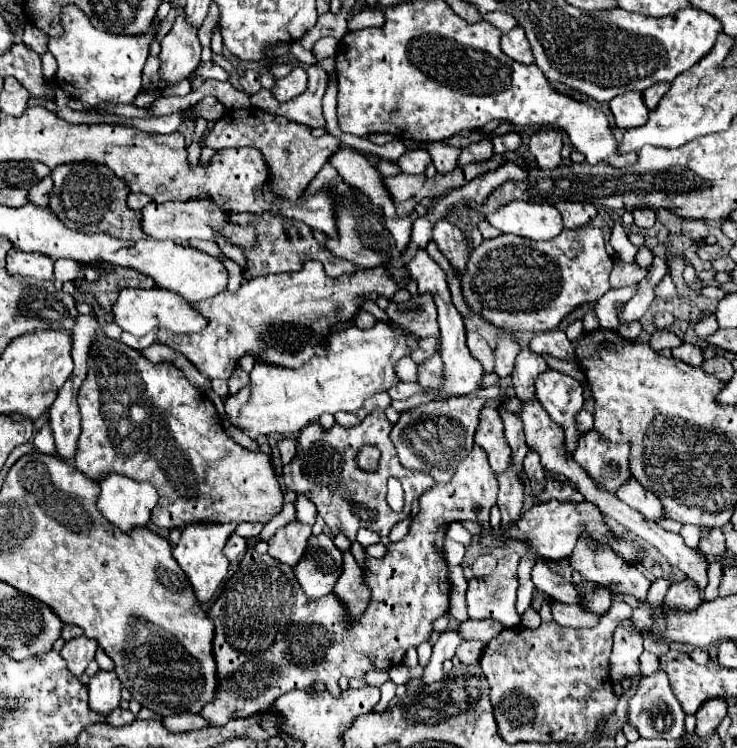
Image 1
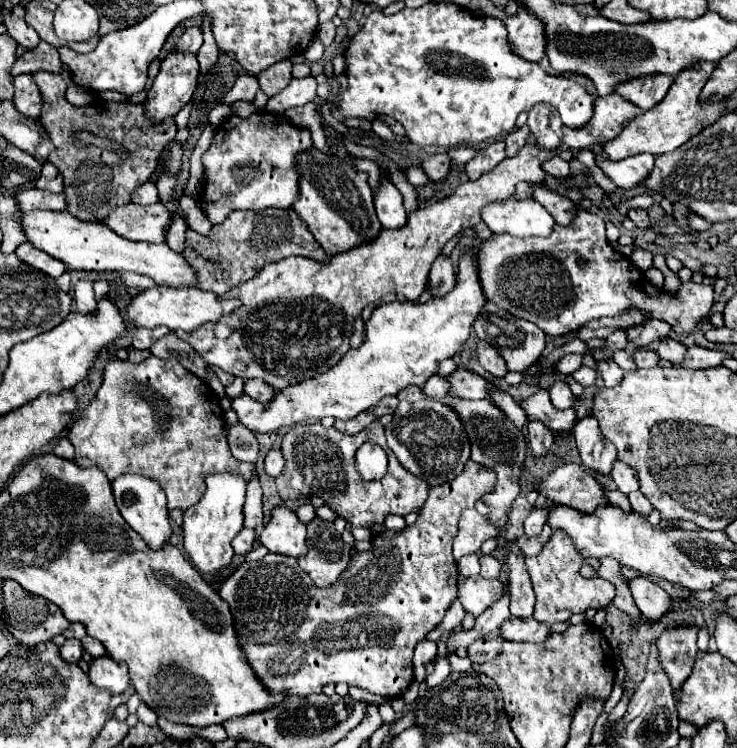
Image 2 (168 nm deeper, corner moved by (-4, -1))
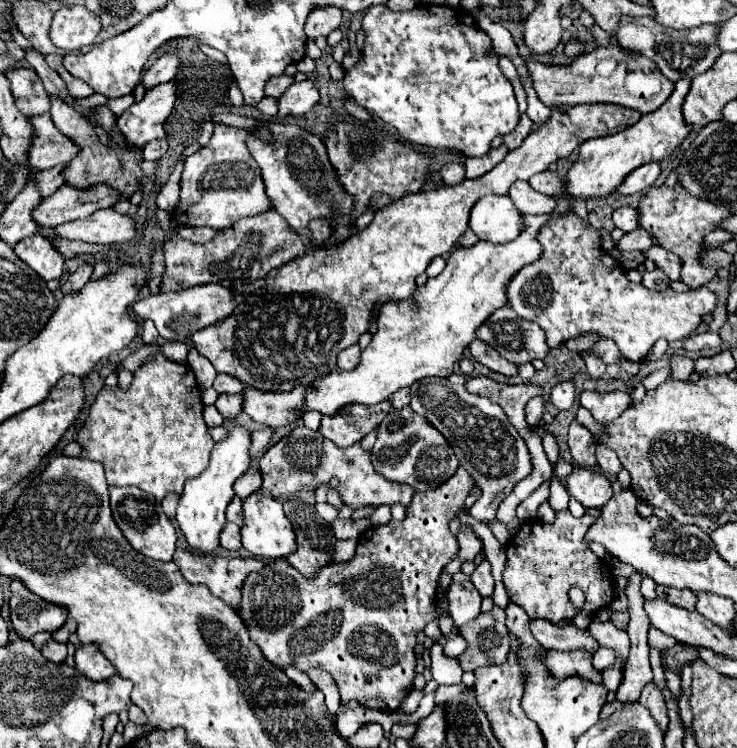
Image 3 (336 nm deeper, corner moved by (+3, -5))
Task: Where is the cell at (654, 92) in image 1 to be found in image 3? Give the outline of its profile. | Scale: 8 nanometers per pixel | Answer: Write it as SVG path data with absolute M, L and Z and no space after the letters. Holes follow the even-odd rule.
M620 46L596 48L580 56L570 66L544 66L540 62L526 62L538 98L550 108L576 104L620 104L638 110L640 114L660 108L674 90L674 84L668 82L668 78L664 78L656 66L648 64L652 64L652 60L644 56L622 58Z

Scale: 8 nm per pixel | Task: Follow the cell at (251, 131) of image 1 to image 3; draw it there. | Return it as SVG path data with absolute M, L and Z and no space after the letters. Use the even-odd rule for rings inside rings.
M216 124L210 142L196 154L186 158L182 172L182 190L176 212L172 214L186 226L208 226L214 230L230 228L238 218L256 216L272 208L272 202L264 190L264 180L260 168L254 164L252 154L246 146L248 138L256 136L262 142L272 142L272 132L264 126L256 130L234 128L226 124Z

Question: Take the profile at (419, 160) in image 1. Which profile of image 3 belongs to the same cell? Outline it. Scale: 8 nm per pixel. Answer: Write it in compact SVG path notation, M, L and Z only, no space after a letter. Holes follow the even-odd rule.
M446 164L440 168L440 176L444 184L460 184L464 180L464 166L462 164Z

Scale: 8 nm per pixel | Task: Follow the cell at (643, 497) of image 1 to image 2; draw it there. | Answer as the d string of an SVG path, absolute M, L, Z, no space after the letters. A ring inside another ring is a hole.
M617 460L617 462L613 464L613 468L611 468L611 478L613 478L613 482L617 484L617 490L621 490L623 494L629 494L629 492L633 492L633 490L639 490L639 480L637 480L635 470L633 470L629 464L621 462L621 460Z

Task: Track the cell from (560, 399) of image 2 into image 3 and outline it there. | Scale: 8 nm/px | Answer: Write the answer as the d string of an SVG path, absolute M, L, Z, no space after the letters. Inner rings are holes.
M560 382L554 386L552 394L550 394L550 402L558 408L558 410L570 410L574 404L574 384L572 382Z

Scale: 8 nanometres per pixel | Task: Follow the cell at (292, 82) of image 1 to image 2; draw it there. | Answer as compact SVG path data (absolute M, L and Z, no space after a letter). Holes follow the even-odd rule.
M307 76L307 78L301 78L301 80L293 78L283 92L269 98L265 110L281 116L289 108L303 106L303 104L311 102L311 98L315 98L315 88L317 88L317 82L315 82L313 76Z

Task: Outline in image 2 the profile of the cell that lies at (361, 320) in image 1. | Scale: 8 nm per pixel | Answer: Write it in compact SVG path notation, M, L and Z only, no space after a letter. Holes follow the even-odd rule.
M357 318L355 320L355 330L351 334L351 348L361 346L363 338L365 338L365 322L363 322L363 318Z

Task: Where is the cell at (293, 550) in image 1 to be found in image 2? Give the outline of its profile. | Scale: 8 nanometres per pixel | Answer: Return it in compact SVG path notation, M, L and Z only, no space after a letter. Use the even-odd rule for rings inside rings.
M279 504L271 510L271 518L259 534L259 542L269 552L287 554L299 558L307 552L305 546L305 524L287 506Z

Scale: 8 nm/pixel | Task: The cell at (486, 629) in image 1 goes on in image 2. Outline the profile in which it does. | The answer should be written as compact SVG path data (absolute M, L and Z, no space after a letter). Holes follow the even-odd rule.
M503 622L501 634L511 642L545 642L553 630L543 622Z

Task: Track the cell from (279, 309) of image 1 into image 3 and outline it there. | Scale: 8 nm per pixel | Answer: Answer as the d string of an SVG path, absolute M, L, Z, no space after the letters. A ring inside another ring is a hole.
M576 104L570 106L568 114L552 112L552 120L532 132L520 148L510 150L508 156L496 164L488 174L476 180L464 180L456 186L438 186L430 192L406 194L404 198L392 202L384 210L380 210L370 226L364 230L356 230L346 242L338 242L330 248L318 248L308 252L306 256L294 258L272 270L262 286L250 290L246 300L236 306L236 314L224 318L224 322L216 322L216 326L206 326L192 334L194 348L206 356L216 372L230 374L240 378L246 386L266 390L266 392L290 392L294 386L308 386L314 380L326 376L336 368L336 358L342 350L356 344L360 334L368 330L368 320L372 318L372 306L380 296L388 298L412 298L416 292L416 276L422 274L432 258L448 254L456 240L468 228L468 216L472 206L486 194L508 194L510 186L520 180L530 180L534 174L548 170L552 162L558 158L568 158L584 140L600 138L616 134L640 120L640 112L622 108L616 104ZM360 286L360 288L358 288ZM298 314L308 314L308 322Z

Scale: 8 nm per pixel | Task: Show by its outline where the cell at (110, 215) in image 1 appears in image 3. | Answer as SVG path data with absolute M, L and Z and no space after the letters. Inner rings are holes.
M50 96L50 104L52 104L50 116L52 116L52 122L56 124L56 128L60 128L62 134L68 134L68 138L72 138L72 142L76 142L76 146L80 146L80 154L76 154L76 158L72 158L72 162L68 162L68 166L64 166L66 184L76 186L78 190L88 190L98 184L106 184L120 192L120 200L130 200L130 196L138 190L140 180L144 178L144 172L140 168L140 162L144 162L144 156L142 156L142 148L132 146L126 138L122 140L124 146L114 142L110 132L120 132L116 126L116 114L108 106L102 106L98 110L92 110L90 116L84 116L84 114L76 112L74 108L70 108L68 104L60 102L60 98L52 98L52 96ZM96 126L100 126L108 134L106 144L100 142L100 138L96 134Z

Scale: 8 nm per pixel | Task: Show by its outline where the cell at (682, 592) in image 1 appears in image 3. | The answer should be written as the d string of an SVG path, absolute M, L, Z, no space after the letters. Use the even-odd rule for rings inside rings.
M656 680L648 682L648 686L644 686L642 696L640 696L640 702L650 708L650 712L652 712L654 718L658 720L660 728L666 732L668 722L670 722L670 720L668 720L668 706L666 706L666 696L664 696L664 692L660 690L660 686L656 684Z

